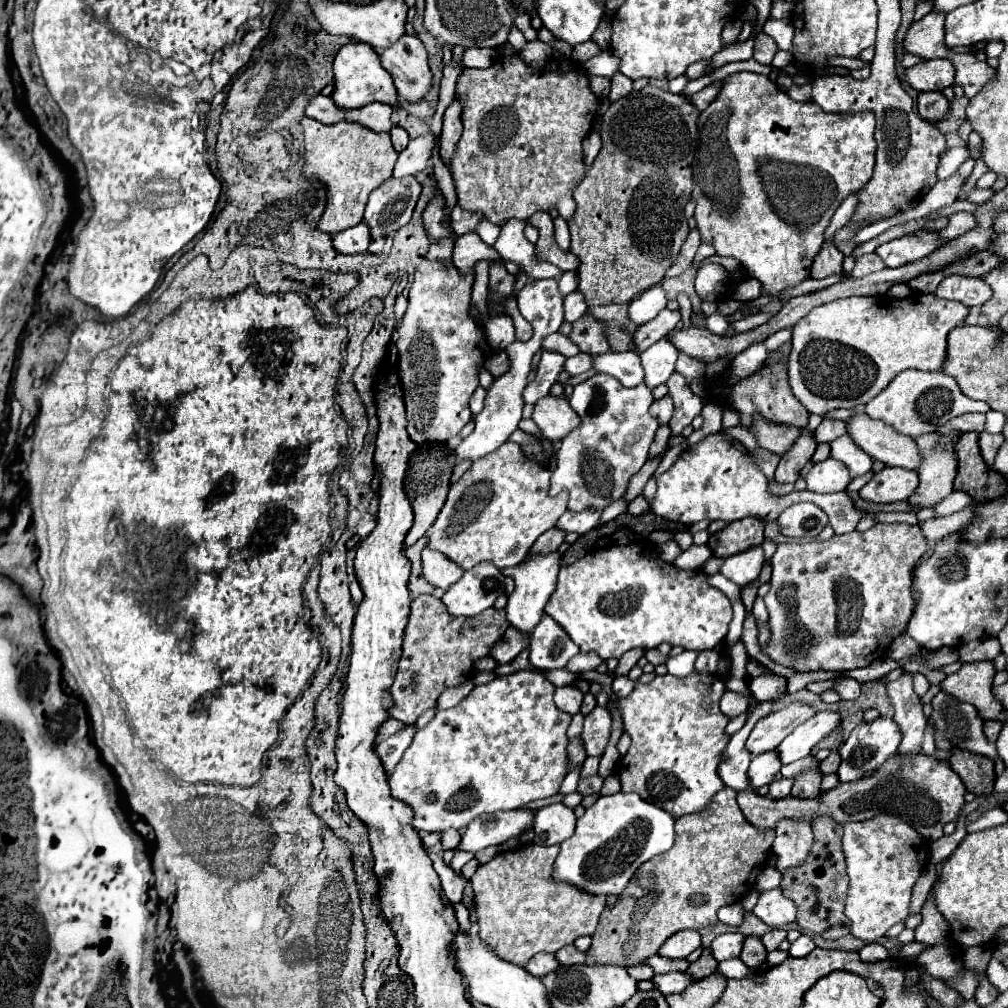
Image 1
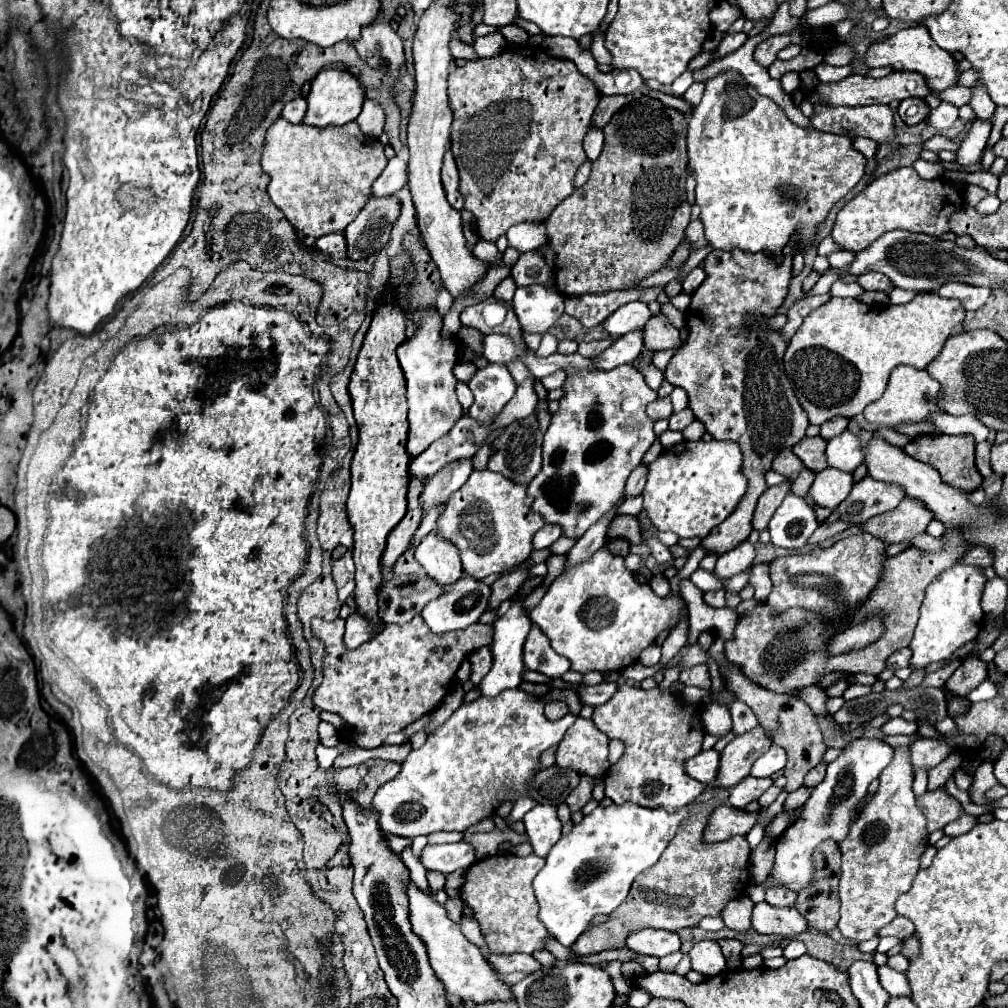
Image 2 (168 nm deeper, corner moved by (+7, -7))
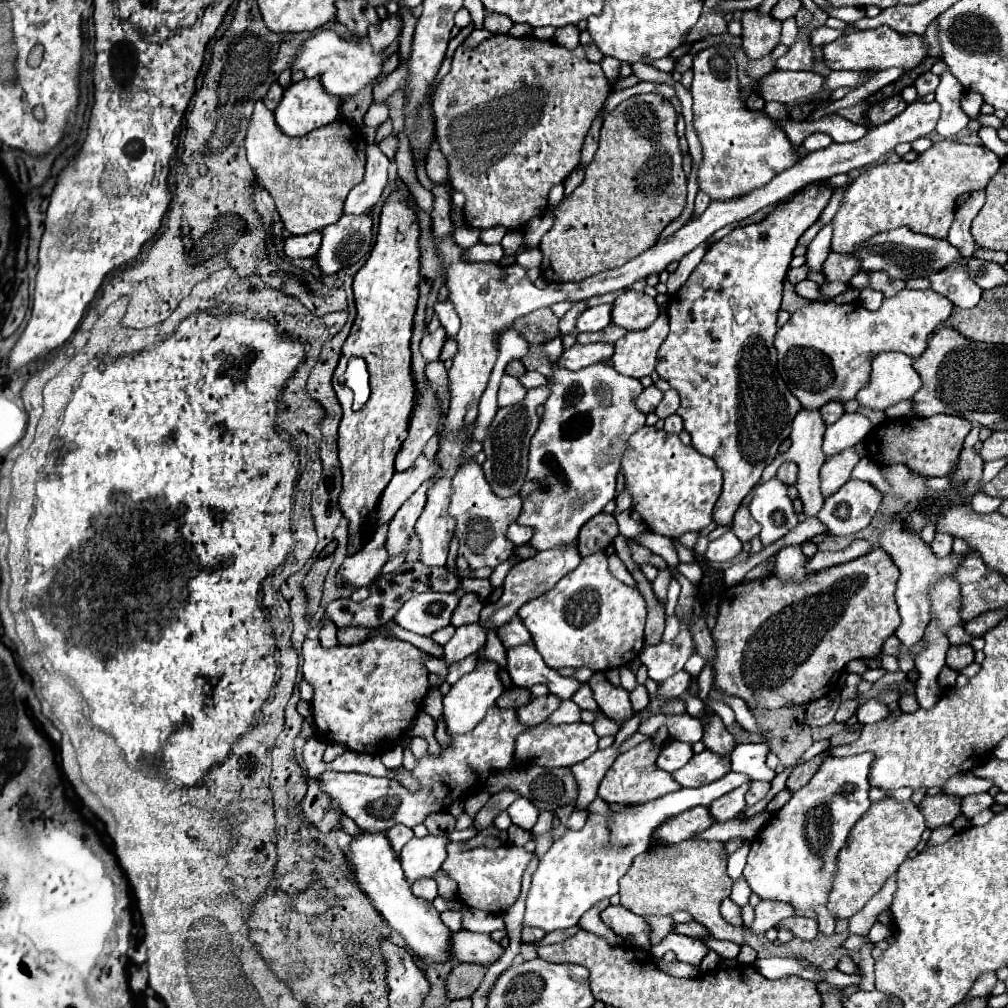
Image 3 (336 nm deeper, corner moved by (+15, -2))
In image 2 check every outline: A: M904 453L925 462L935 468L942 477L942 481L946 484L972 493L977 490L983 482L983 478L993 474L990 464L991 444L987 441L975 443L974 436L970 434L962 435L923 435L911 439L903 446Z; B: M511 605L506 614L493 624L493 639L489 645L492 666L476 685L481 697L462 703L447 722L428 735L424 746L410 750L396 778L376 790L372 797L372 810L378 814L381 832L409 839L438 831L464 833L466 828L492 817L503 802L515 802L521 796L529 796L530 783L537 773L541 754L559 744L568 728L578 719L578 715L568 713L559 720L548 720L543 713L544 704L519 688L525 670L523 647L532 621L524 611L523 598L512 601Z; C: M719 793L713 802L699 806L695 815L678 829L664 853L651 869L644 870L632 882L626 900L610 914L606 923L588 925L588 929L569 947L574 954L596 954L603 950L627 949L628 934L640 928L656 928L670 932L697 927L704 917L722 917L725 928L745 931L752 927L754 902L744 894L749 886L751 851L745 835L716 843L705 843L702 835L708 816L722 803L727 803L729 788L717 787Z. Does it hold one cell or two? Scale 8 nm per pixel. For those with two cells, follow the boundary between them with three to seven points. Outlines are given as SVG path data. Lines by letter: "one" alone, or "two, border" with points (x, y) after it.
A: two, border (976, 443), (974, 447), (974, 462), (977, 471), (983, 477)
B: two, border (518, 688), (506, 688), (493, 697), (481, 697)
C: two, border (743, 894), (734, 897), (721, 910), (721, 915)

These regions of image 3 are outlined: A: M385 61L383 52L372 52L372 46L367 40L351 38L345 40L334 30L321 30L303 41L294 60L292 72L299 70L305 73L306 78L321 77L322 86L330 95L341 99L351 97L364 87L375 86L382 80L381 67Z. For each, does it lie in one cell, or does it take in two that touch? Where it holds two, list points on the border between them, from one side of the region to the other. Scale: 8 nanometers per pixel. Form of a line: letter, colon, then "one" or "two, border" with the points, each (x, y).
A: one

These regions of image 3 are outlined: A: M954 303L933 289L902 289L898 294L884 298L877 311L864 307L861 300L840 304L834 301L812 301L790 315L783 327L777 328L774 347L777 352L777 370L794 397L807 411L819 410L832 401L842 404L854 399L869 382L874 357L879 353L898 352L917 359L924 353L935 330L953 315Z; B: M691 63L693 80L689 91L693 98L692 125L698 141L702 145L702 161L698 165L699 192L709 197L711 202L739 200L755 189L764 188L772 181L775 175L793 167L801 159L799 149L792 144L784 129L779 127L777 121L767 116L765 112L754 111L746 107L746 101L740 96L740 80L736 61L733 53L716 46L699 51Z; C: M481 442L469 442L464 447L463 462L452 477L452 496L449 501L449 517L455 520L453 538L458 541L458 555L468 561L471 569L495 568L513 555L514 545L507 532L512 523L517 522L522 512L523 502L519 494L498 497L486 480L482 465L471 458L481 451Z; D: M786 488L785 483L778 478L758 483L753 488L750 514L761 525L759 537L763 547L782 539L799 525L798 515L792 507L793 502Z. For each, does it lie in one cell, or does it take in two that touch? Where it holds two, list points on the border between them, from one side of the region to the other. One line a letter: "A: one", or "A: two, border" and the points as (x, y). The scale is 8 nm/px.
A: one
B: one
C: one
D: one

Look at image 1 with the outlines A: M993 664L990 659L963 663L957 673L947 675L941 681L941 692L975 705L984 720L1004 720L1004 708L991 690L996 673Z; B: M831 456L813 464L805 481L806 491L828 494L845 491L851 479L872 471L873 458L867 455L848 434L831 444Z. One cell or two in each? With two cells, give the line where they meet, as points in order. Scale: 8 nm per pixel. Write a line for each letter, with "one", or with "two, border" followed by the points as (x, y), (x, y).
A: one
B: two, border (830, 456), (837, 458), (846, 466), (848, 475), (851, 478)

